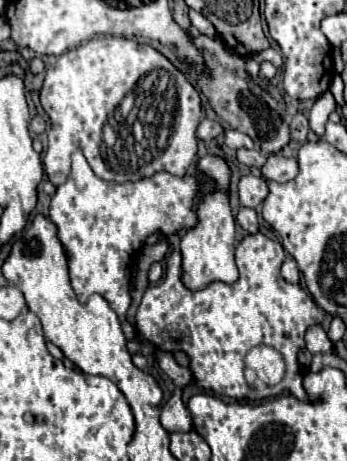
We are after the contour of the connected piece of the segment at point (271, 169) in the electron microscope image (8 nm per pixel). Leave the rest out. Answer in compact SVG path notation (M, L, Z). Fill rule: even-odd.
M282 154L268 156L266 164L262 166L262 176L274 182L288 182L298 174L296 158L284 158Z

